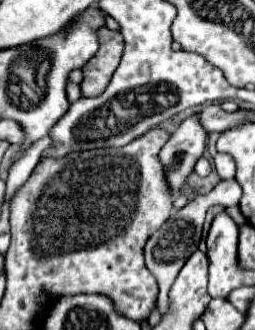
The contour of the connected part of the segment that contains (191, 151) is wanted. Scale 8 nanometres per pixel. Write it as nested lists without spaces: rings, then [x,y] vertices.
[[[198,116],[186,118],[172,138],[162,146],[158,158],[164,166],[164,176],[172,192],[178,192],[184,186],[196,160],[204,154],[204,148],[206,132],[202,130]]]

